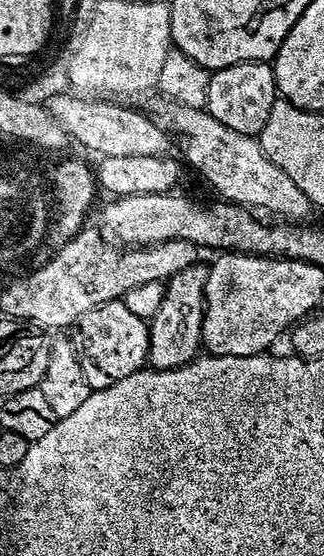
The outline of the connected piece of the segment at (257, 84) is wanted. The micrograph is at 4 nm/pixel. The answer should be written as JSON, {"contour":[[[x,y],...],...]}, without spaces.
{"contour":[[[244,61],[218,69],[210,76],[205,105],[209,114],[224,126],[257,137],[263,131],[263,123],[267,123],[267,115],[271,115],[271,107],[278,99],[277,80],[273,77],[272,64]]]}

